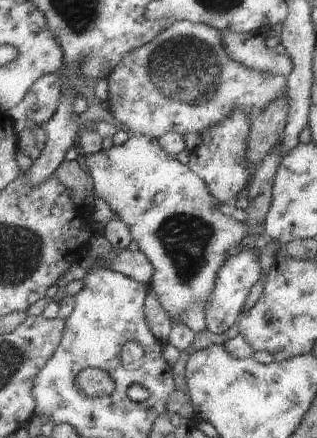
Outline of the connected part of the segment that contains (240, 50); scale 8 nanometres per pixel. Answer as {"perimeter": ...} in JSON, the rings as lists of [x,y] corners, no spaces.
{"perimeter":[[[220,31],[226,54],[245,67],[285,76],[293,71],[294,63],[287,53],[279,55],[274,49],[265,47],[263,32]]]}

